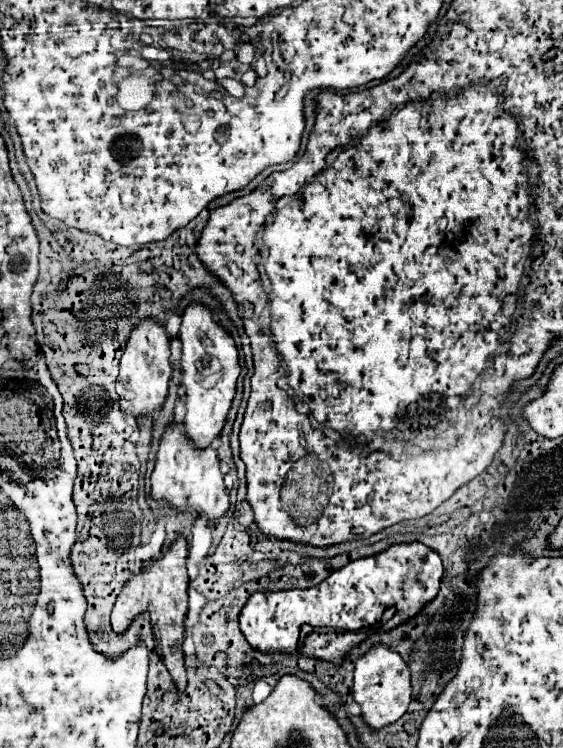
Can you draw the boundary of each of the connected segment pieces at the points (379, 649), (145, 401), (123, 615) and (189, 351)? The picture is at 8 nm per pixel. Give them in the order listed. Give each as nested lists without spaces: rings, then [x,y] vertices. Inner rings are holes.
[[[384,645],[372,647],[364,657],[356,661],[352,697],[362,707],[362,719],[372,731],[380,731],[386,725],[396,723],[410,705],[410,671],[400,655],[392,653]]]
[[[144,319],[130,335],[128,345],[124,349],[124,355],[120,359],[120,375],[116,381],[116,393],[118,393],[118,405],[120,411],[126,417],[148,417],[152,413],[160,413],[166,395],[168,395],[168,383],[172,375],[170,365],[170,341],[166,337],[166,329],[152,319]]]
[[[178,537],[176,543],[172,543],[170,551],[162,553],[154,563],[150,563],[146,569],[142,569],[138,575],[124,585],[120,597],[116,599],[116,605],[112,609],[112,629],[116,633],[124,633],[130,623],[142,615],[150,615],[150,625],[154,629],[154,643],[156,653],[160,655],[162,663],[166,665],[168,673],[172,675],[172,681],[178,689],[178,693],[186,687],[186,667],[184,667],[184,653],[182,653],[182,641],[184,641],[184,617],[188,609],[188,575],[186,575],[186,539]]]
[[[192,303],[182,315],[182,375],[186,387],[186,415],[184,415],[184,433],[192,441],[196,449],[212,447],[212,443],[220,437],[226,415],[230,411],[234,393],[236,393],[236,379],[240,375],[238,365],[238,351],[234,339],[212,321],[210,309],[200,303]]]

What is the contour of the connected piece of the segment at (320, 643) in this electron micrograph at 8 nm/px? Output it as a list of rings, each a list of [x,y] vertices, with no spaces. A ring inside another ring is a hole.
[[[420,543],[390,545],[386,551],[356,559],[334,571],[316,589],[292,589],[284,593],[254,593],[240,613],[240,631],[252,649],[262,653],[298,653],[342,665],[344,657],[364,641],[340,635],[342,631],[360,631],[376,627],[388,607],[396,607],[390,621],[382,623],[382,631],[390,631],[414,619],[426,603],[438,595],[442,579],[440,557]],[[304,625],[324,631],[302,631]]]

